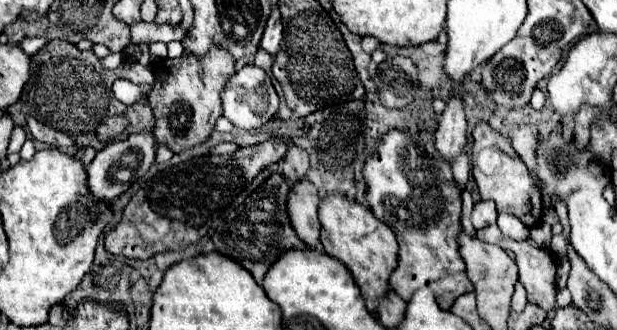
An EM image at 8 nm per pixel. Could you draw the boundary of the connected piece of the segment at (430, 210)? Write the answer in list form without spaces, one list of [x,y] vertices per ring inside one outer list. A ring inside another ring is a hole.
[[[391,130],[381,138],[377,152],[365,162],[363,176],[367,180],[365,198],[371,204],[373,214],[391,226],[395,234],[399,234],[399,264],[389,278],[391,288],[407,302],[415,290],[429,286],[437,298],[437,304],[443,310],[449,310],[459,296],[473,290],[457,246],[457,234],[461,230],[461,192],[451,176],[451,166],[445,166],[445,162],[437,158],[433,142],[421,142],[419,134]]]

